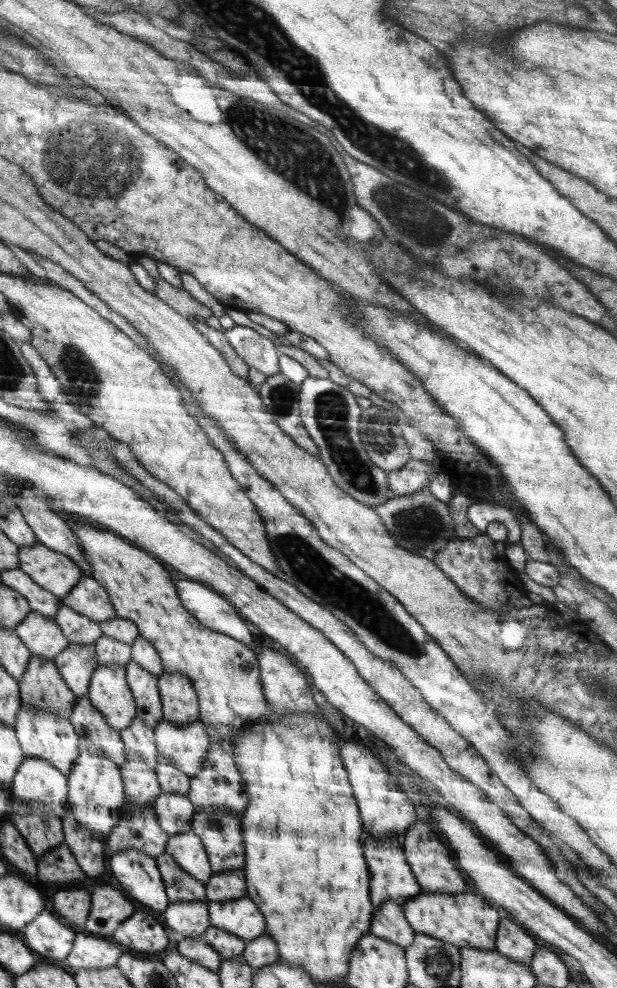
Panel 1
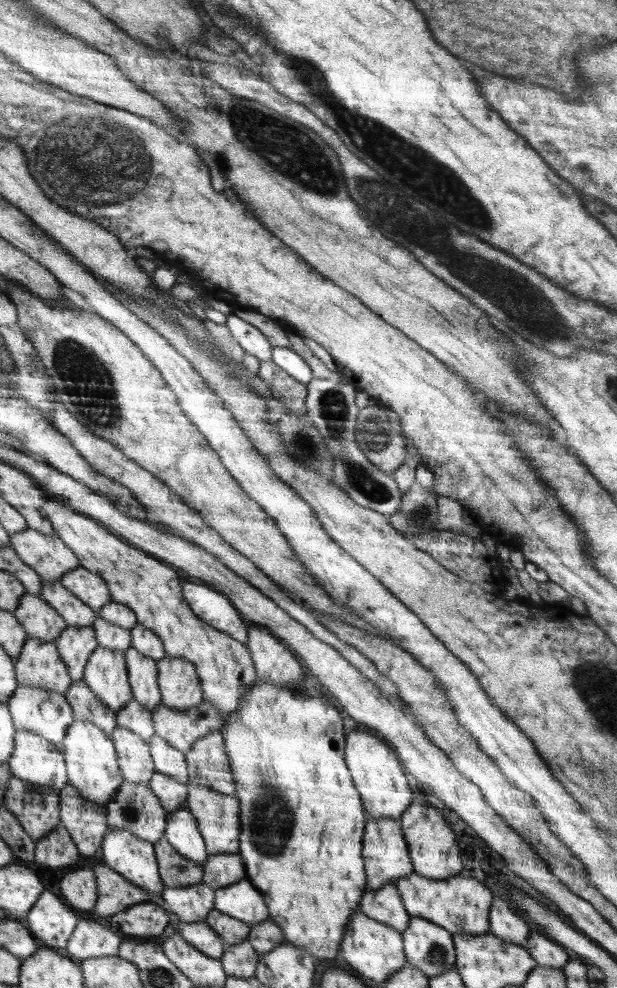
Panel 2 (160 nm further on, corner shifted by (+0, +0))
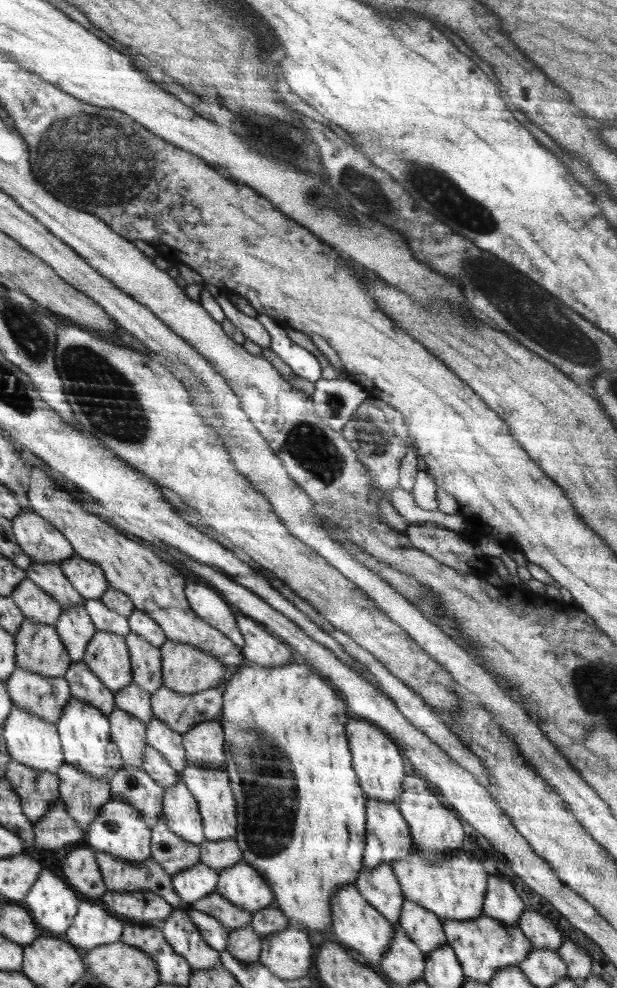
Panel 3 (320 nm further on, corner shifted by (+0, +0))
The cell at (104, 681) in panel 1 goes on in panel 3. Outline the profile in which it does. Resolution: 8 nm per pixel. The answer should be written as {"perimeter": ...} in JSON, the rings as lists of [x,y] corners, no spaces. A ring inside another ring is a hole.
{"perimeter":[[[97,630],[82,662],[113,694],[128,688],[134,679],[127,641],[111,632]]]}

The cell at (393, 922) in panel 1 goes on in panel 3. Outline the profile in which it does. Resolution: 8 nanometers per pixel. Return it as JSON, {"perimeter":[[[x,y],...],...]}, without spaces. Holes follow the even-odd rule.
{"perimeter":[[[380,863],[371,869],[364,867],[355,885],[363,897],[392,924],[399,922],[405,896],[391,865]]]}

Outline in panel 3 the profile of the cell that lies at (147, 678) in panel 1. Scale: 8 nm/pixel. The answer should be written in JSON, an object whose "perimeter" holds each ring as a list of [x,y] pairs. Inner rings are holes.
{"perimeter":[[[130,632],[125,636],[130,650],[131,668],[134,670],[133,681],[150,694],[163,686],[163,670],[160,670],[160,649],[146,642],[138,634]]]}

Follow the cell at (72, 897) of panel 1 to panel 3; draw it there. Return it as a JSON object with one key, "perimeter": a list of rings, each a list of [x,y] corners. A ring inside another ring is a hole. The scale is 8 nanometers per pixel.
{"perimeter":[[[85,842],[84,845],[76,845],[64,858],[65,877],[80,893],[82,900],[99,902],[108,891],[97,853],[98,850]]]}

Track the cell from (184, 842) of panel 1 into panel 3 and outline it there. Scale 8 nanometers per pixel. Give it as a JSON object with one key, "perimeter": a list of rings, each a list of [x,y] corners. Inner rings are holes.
{"perimeter":[[[181,774],[177,783],[163,791],[163,816],[168,828],[181,839],[197,844],[204,843],[203,817],[198,802],[192,796]]]}

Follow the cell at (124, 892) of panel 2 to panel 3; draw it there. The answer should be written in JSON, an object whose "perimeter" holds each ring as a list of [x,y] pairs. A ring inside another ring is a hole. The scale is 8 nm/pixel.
{"perimeter":[[[102,851],[97,857],[108,891],[152,891],[174,908],[188,906],[175,891],[171,876],[151,856],[140,864],[120,860]]]}

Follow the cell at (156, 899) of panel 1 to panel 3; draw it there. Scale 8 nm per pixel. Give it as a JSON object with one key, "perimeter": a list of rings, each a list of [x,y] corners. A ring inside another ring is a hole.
{"perimeter":[[[112,796],[107,806],[102,808],[100,816],[92,822],[90,831],[86,834],[86,844],[98,852],[107,852],[120,860],[140,864],[151,856],[151,828],[148,828],[136,808],[122,798]]]}

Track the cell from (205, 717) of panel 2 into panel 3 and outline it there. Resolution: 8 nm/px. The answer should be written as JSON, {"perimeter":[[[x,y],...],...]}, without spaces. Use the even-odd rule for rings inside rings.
{"perimeter":[[[160,687],[151,694],[151,709],[154,718],[184,735],[198,724],[221,716],[223,692],[214,687],[194,695],[183,695],[171,688]]]}

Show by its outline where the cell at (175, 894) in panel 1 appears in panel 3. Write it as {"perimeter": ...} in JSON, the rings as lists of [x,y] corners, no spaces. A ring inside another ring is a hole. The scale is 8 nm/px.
{"perimeter":[[[165,817],[151,828],[151,858],[171,876],[198,866],[202,850],[197,844],[181,839],[168,828]]]}

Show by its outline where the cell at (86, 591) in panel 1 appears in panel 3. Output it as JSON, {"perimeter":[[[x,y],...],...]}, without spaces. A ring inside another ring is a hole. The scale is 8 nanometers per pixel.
{"perimeter":[[[74,555],[58,566],[85,600],[101,600],[110,588],[103,569],[90,560]]]}

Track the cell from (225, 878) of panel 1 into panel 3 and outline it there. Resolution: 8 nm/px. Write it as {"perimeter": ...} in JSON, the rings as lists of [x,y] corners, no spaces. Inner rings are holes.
{"perimeter":[[[235,838],[208,841],[199,844],[202,850],[202,862],[217,873],[230,868],[242,859],[242,851]]]}

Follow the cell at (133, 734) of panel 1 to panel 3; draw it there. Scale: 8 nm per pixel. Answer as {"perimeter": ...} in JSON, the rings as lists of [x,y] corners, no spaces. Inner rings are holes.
{"perimeter":[[[134,681],[128,688],[113,694],[115,708],[132,713],[145,726],[154,718],[151,709],[151,694],[143,691]]]}

